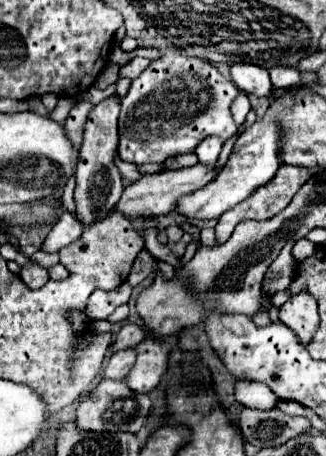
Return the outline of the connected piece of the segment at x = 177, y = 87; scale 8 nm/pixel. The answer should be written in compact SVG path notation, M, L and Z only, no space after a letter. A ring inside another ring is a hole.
M169 51L167 55L149 63L149 67L131 81L129 93L121 101L119 115L119 157L123 161L145 165L145 163L165 163L167 157L193 153L195 147L209 135L217 135L223 143L237 135L237 123L231 115L231 103L241 91L231 83L221 71L199 57L185 57L179 51Z

